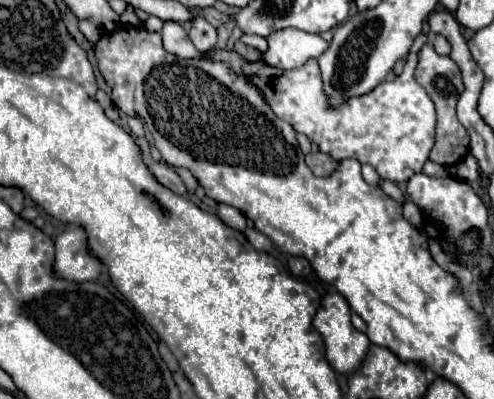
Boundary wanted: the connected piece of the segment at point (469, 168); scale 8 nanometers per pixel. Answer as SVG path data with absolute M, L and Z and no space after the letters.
M468 153L458 165L454 165L454 167L450 169L450 173L452 173L456 179L460 179L460 181L472 183L472 181L478 179L478 163L476 163L476 159L472 159L472 155Z

